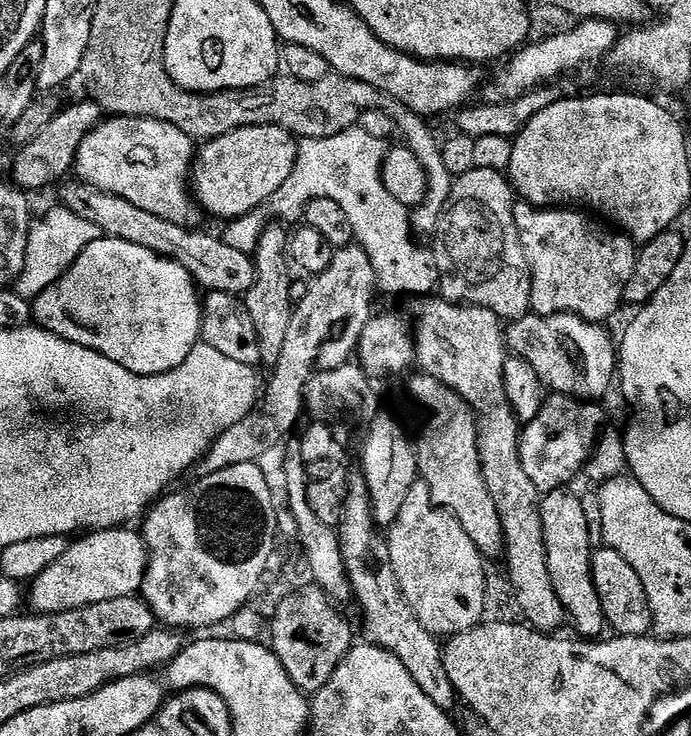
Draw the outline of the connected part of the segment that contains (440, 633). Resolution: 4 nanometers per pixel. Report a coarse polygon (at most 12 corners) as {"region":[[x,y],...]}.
{"region":[[412,485],[388,536],[411,615],[437,638],[484,620],[485,557]]}

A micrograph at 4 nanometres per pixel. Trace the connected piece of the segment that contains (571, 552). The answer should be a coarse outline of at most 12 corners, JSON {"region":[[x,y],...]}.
{"region":[[572,490],[547,493],[540,526],[548,578],[575,631],[605,631],[594,543]]}

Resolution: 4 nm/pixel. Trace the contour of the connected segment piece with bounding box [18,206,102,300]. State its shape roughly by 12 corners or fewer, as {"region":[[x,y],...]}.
{"region":[[63,206],[29,230],[21,296],[36,299],[102,233]]}

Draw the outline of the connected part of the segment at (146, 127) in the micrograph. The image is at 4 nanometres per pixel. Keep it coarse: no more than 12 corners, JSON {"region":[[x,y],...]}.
{"region":[[101,119],[74,172],[146,214],[196,226],[194,141]]}

